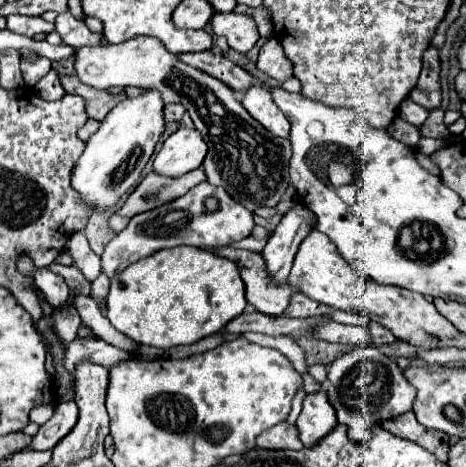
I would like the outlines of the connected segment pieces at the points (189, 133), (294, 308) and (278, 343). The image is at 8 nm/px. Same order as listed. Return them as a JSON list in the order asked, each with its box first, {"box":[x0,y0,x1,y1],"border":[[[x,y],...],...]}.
[{"box":[152,129,206,177],"border":[[[178,129],[164,143],[156,155],[152,169],[164,177],[182,177],[198,169],[206,155],[206,143],[196,129]]]},{"box":[286,293,330,317],"border":[[[294,293],[292,299],[290,299],[290,305],[288,305],[286,313],[290,317],[312,317],[312,315],[330,313],[330,309],[328,309],[328,305],[320,305],[320,303],[312,301],[310,297],[302,295],[302,293]]]},{"box":[238,333,306,373],"border":[[[244,333],[238,335],[250,343],[266,345],[266,347],[276,347],[280,353],[284,353],[292,365],[296,367],[298,373],[306,373],[306,363],[304,363],[304,351],[294,343],[292,337],[266,337],[266,335],[256,335],[256,333]]]}]

